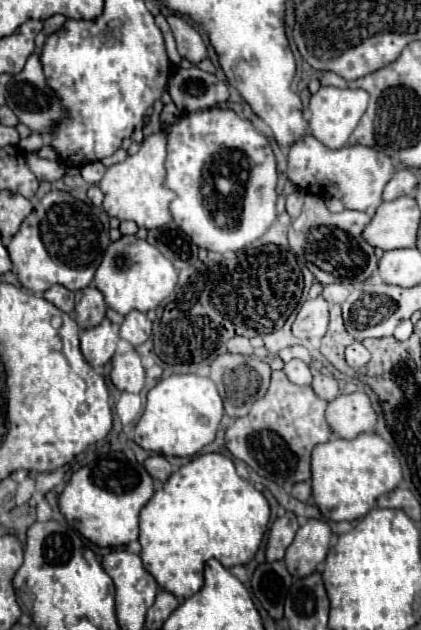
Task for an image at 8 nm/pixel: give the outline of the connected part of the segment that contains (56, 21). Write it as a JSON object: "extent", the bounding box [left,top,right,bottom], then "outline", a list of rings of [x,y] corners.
{"extent":[36,16,66,48],"outline":[[[52,16],[52,18],[44,20],[44,28],[42,28],[42,32],[38,34],[38,38],[36,38],[36,46],[42,48],[44,42],[46,42],[46,38],[48,38],[50,34],[58,32],[58,30],[64,26],[64,22],[66,22],[66,16]]]}

